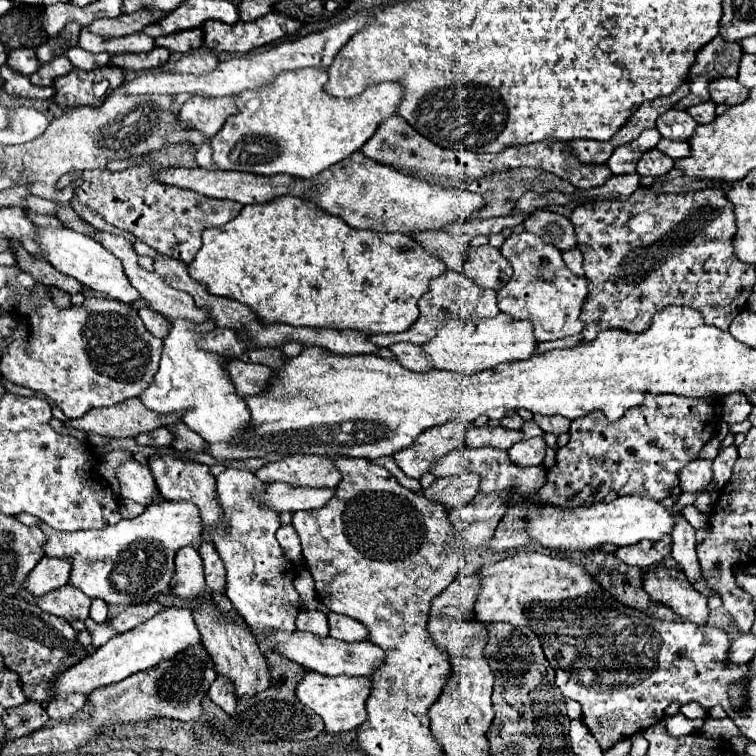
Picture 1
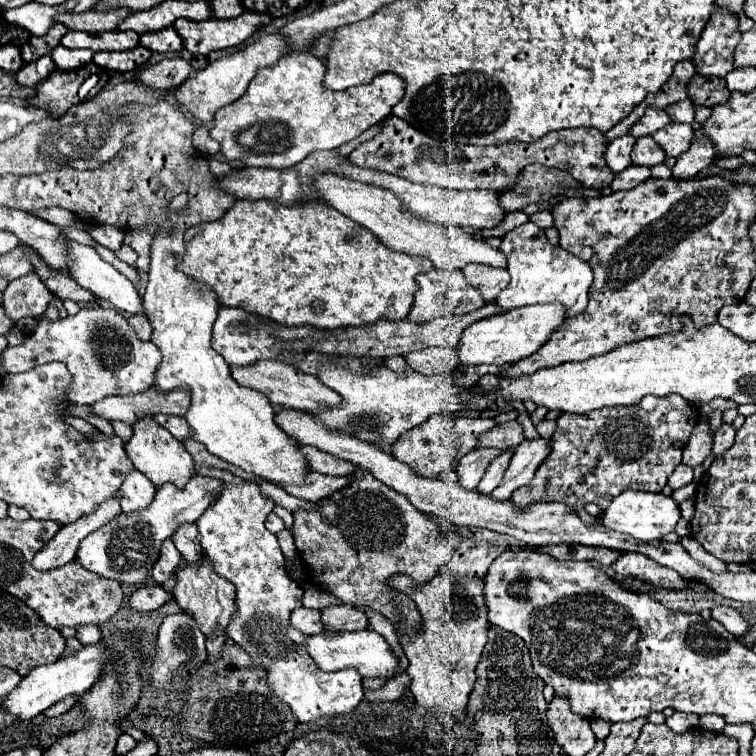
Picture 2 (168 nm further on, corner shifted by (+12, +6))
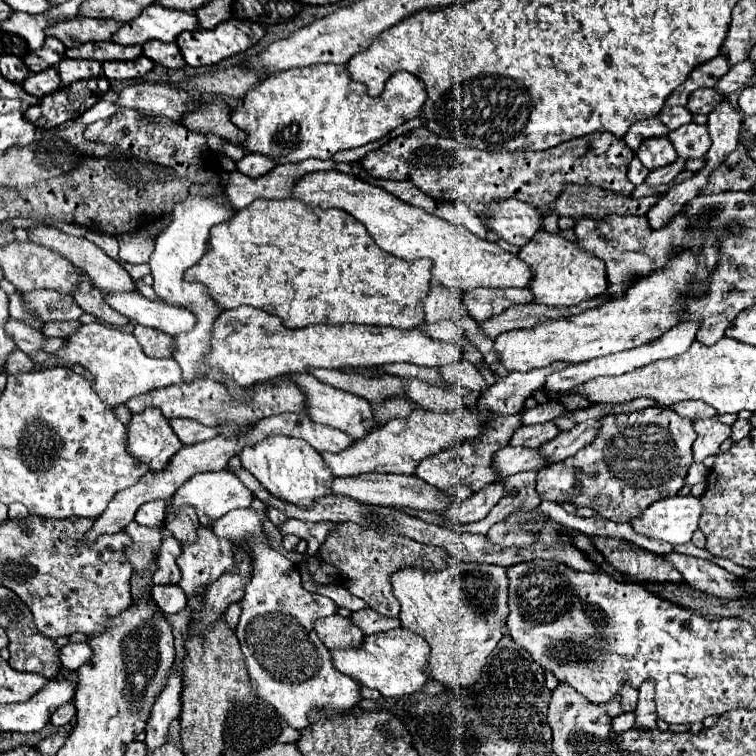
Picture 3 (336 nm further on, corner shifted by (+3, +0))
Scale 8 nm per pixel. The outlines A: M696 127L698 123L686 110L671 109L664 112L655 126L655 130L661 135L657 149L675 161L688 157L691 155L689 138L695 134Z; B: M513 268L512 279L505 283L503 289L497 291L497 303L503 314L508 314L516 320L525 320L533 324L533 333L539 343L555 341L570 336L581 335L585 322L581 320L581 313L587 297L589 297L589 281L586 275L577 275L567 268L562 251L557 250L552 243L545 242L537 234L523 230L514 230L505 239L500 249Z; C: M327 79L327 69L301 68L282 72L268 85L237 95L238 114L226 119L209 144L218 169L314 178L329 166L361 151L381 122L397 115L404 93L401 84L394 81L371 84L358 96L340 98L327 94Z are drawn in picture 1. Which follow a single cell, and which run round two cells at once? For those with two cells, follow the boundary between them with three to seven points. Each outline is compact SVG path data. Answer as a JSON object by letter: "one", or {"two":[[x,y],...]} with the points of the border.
{"A":{"two":[[661,138],[668,137],[670,139],[688,140]]},"B":"one","C":"one"}

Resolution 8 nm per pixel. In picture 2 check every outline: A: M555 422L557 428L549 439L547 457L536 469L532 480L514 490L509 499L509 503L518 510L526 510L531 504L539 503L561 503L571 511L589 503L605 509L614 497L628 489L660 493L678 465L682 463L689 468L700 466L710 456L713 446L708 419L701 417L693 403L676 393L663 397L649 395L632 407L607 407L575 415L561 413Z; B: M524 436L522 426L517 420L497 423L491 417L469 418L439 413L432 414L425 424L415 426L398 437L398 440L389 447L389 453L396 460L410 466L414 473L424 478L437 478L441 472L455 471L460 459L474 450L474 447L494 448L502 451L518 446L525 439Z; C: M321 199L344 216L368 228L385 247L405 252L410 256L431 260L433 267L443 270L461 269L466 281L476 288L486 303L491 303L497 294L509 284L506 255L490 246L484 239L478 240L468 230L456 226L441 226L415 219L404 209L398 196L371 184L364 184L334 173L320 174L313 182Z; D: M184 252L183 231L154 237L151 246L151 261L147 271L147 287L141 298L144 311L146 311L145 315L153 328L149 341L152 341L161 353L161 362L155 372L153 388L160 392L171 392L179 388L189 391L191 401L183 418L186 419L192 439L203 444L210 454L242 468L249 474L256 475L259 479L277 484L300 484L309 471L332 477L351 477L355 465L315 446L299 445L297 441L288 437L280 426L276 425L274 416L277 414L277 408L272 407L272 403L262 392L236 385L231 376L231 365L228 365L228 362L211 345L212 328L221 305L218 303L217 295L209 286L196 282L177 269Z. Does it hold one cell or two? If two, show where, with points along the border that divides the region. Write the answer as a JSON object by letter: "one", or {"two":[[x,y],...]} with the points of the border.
{"A":{"two":[[701,417],[693,427],[683,448],[681,462]]},"B":{"two":[[497,423],[477,438],[477,446]]},"C":{"two":[[506,267],[471,262],[460,268]]},"D":{"two":[[299,445],[298,449],[310,470]]}}

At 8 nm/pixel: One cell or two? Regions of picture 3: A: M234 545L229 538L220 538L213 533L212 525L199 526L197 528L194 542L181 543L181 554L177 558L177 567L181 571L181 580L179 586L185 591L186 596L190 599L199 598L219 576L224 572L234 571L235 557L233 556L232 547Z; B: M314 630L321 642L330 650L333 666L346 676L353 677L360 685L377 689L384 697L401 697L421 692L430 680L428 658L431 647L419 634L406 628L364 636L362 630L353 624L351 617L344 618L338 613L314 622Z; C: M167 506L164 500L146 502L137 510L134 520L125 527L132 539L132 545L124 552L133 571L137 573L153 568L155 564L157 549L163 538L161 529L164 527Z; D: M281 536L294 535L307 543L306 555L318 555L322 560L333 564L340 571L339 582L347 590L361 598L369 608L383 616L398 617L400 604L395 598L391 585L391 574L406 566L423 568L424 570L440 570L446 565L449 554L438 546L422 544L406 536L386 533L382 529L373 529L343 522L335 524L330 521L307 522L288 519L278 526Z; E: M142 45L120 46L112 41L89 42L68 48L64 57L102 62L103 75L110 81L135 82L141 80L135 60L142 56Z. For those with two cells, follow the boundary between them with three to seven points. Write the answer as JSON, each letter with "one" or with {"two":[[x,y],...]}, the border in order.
{"A":"one","B":{"two":[[364,636],[360,644],[355,647],[330,650]]},"C":{"two":[[134,520],[148,527],[161,527]]},"D":{"two":[[336,524],[322,541],[317,550],[318,554]]},"E":{"two":[[134,60],[108,60],[102,62]]}}

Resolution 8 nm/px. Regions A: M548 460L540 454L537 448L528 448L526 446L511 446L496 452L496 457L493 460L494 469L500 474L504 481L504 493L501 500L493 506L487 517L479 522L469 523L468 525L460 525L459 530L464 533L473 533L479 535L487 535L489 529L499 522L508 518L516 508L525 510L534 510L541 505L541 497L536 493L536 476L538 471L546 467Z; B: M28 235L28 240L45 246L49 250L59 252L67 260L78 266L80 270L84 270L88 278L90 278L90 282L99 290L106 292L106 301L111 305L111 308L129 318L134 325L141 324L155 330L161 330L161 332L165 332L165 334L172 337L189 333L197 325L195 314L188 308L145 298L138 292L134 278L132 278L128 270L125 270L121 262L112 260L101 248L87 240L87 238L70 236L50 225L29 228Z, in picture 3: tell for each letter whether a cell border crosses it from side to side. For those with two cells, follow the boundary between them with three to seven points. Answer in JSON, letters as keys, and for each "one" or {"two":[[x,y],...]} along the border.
{"A":{"two":[[536,473],[533,470],[525,470],[511,474],[503,479]]},"B":{"two":[[137,292],[121,292],[106,293]]}}

